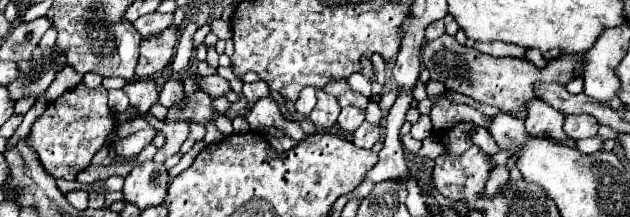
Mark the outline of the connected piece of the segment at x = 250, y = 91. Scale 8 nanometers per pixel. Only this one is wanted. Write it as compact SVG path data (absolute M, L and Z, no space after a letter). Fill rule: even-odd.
M259 80L259 82L253 82L253 84L243 84L243 94L247 96L247 100L251 102L251 106L259 100L259 98L271 98L271 90L269 90L269 86L263 82L263 80Z

